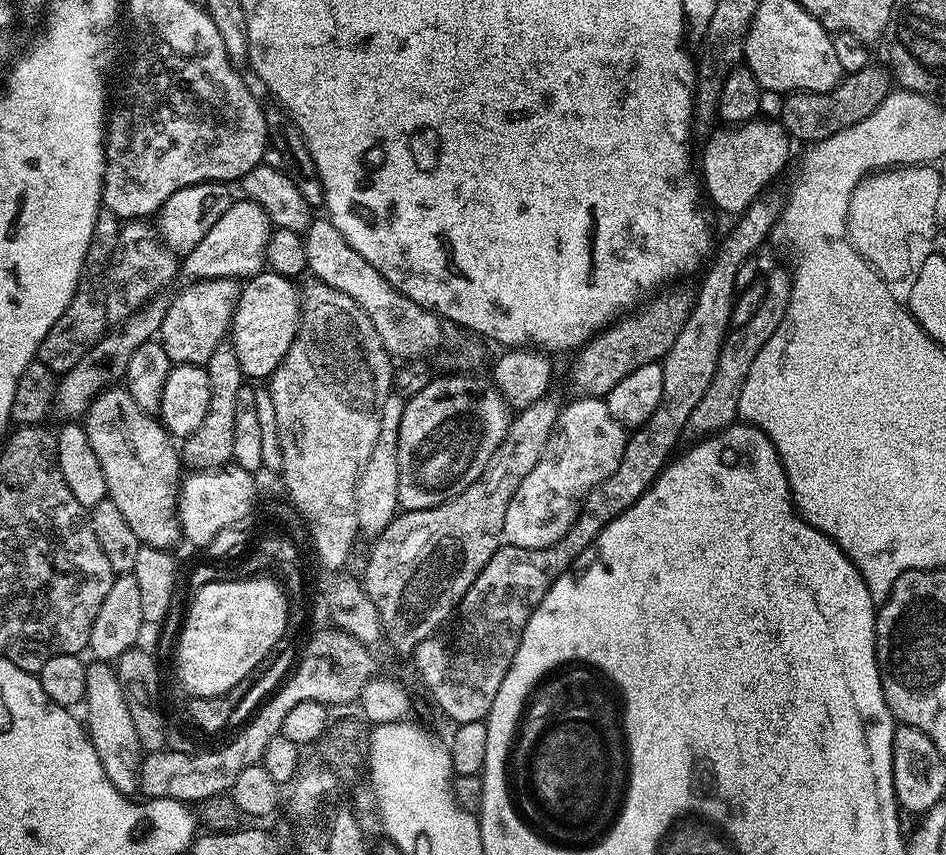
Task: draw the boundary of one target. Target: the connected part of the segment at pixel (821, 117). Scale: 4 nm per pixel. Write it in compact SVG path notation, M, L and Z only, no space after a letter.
M869 66L847 73L830 92L787 93L783 97L784 105L780 108L778 119L788 131L789 137L796 142L825 140L830 138L830 134L838 134L838 130L854 126L854 122L862 122L862 118L870 118L870 114L878 110L878 106L890 91L889 73L883 67L880 68Z

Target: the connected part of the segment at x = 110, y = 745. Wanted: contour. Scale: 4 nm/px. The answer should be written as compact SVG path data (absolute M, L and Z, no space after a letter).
M92 662L86 670L86 694L83 703L88 704L88 724L86 736L92 751L98 754L100 768L106 770L108 783L116 787L125 797L139 793L140 761L142 749L138 742L138 733L134 730L134 722L130 718L130 710L126 710L126 698L122 694L122 686L116 677L115 667L108 662Z

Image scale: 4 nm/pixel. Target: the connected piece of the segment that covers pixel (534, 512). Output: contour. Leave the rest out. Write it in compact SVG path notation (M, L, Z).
M581 395L580 400L572 400L560 409L556 430L552 433L548 448L542 454L538 466L522 478L522 486L514 490L510 506L506 506L503 539L514 546L523 548L545 548L576 520L580 505L622 462L622 450L626 450L629 433L610 414L607 403L595 396Z

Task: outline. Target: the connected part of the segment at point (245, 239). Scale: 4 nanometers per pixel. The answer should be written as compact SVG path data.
M247 198L233 199L232 205L226 210L226 214L222 214L222 218L218 218L218 222L214 222L214 226L210 226L206 238L202 238L202 242L198 242L198 246L194 246L194 250L183 253L178 264L179 275L181 277L185 276L185 281L188 282L198 280L235 280L243 282L257 276L258 273L265 271L266 242L273 231L273 224L268 221L268 215L260 206Z

